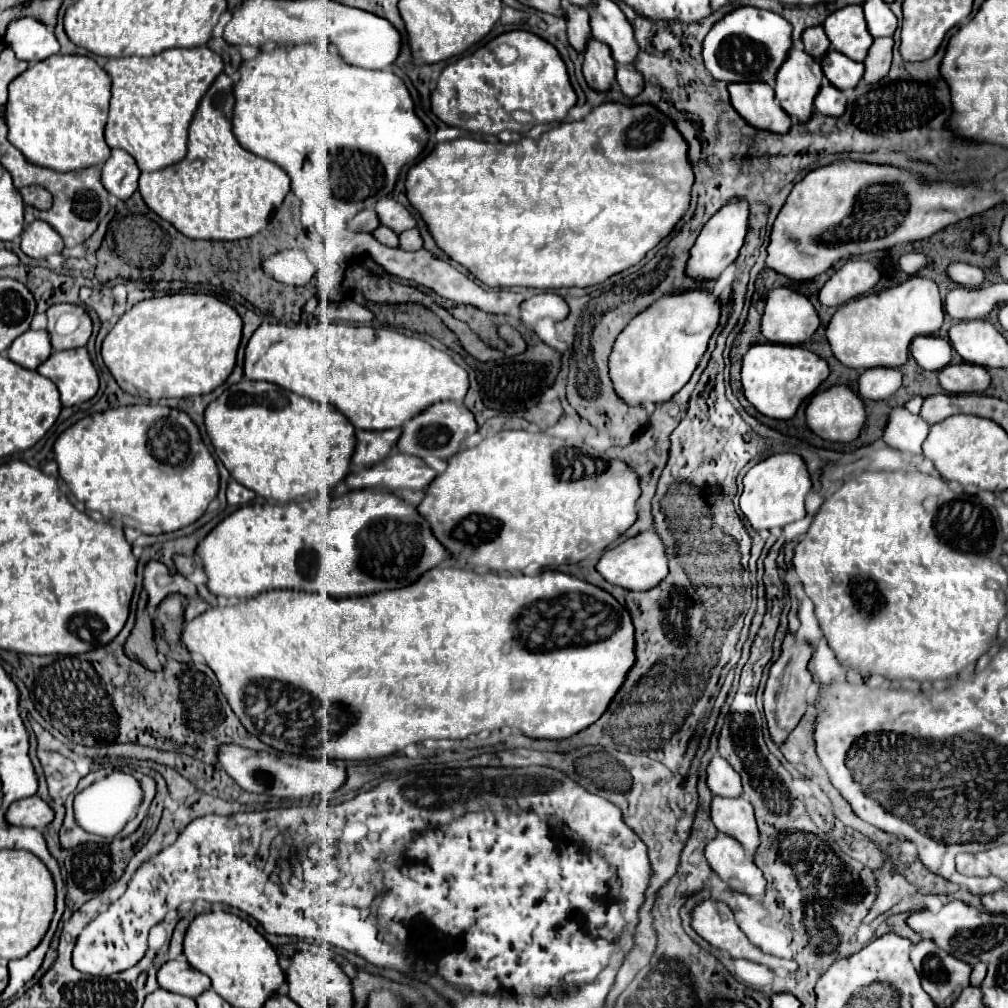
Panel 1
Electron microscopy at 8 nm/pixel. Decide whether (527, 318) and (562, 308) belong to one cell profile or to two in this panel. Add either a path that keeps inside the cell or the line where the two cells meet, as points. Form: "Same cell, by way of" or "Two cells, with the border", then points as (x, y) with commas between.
Same cell, by way of (532, 316)

